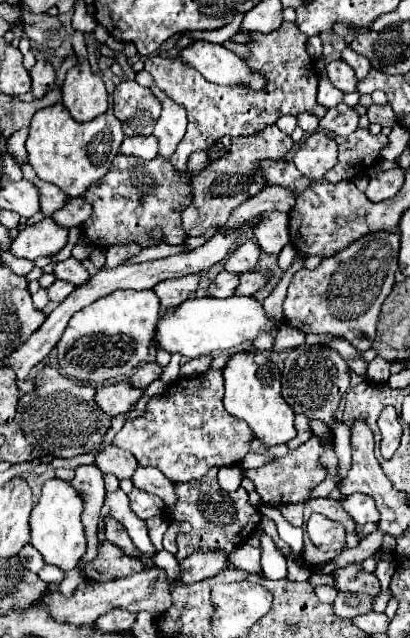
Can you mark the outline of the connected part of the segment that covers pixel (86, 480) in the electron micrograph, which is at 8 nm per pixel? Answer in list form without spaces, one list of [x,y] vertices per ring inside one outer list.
[[[93,464],[89,466],[79,466],[75,472],[75,478],[71,480],[71,486],[77,490],[77,494],[83,498],[83,528],[87,534],[87,552],[79,564],[79,568],[83,568],[83,564],[87,560],[95,558],[97,552],[97,524],[99,524],[99,512],[105,500],[106,489],[103,486],[103,472],[97,470]]]

